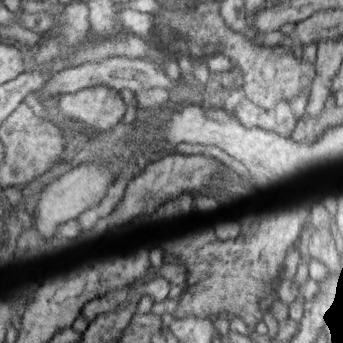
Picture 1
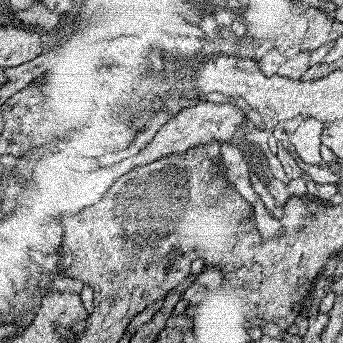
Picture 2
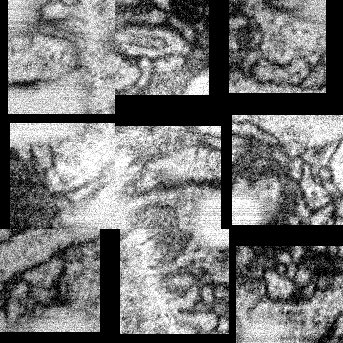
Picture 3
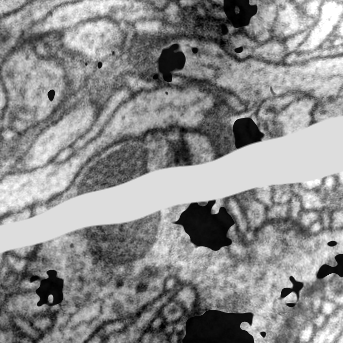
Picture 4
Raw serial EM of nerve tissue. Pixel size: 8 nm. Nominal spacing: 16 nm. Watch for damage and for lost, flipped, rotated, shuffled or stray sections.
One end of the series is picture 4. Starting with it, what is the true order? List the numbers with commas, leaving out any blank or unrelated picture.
4, 2, 1, 3

